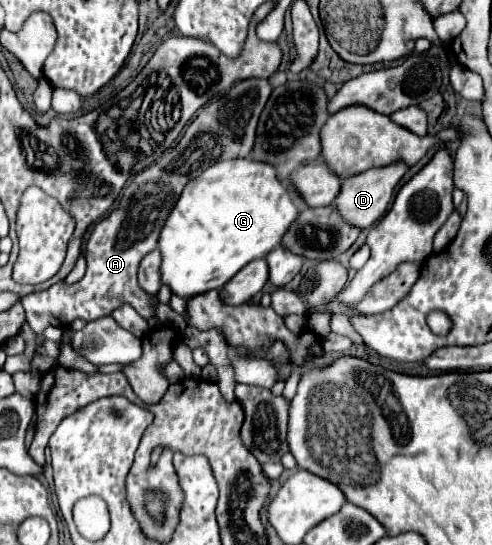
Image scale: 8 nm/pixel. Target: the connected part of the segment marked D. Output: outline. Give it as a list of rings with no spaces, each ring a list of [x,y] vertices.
[[[395,161],[387,167],[375,167],[375,169],[367,169],[363,173],[357,173],[353,177],[343,179],[341,183],[341,193],[335,199],[335,205],[339,207],[339,213],[349,221],[349,223],[357,223],[357,227],[365,229],[375,225],[389,209],[389,203],[393,199],[393,189],[395,185],[401,181],[401,177],[409,171],[409,165],[405,165],[403,161]]]

